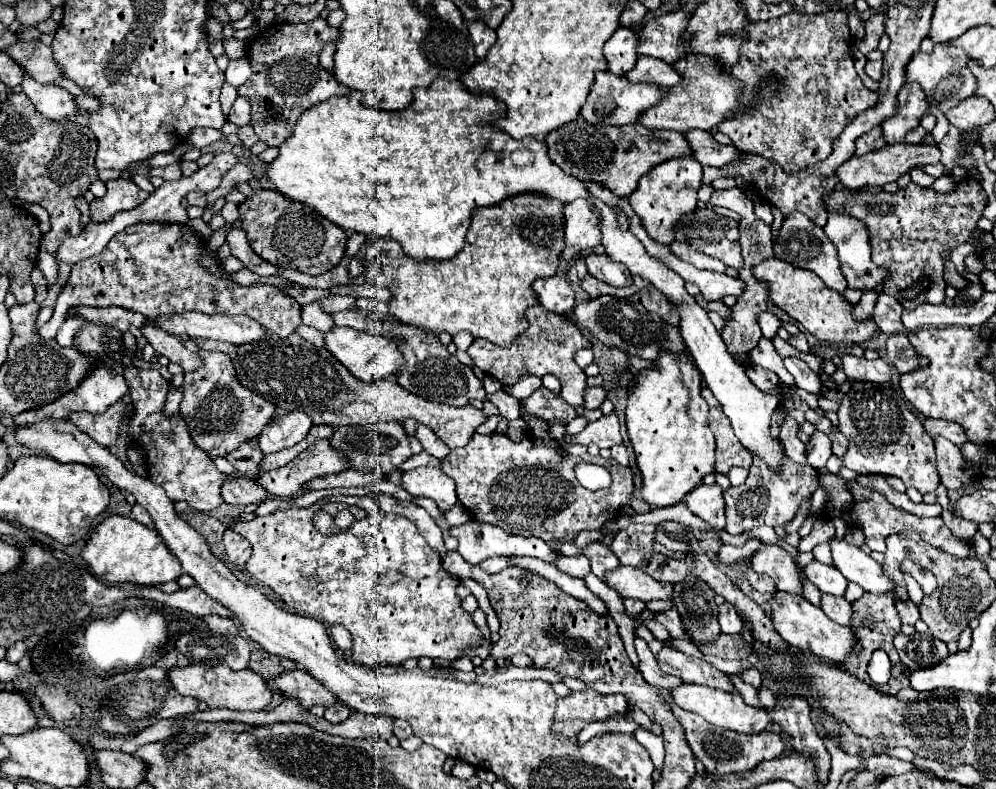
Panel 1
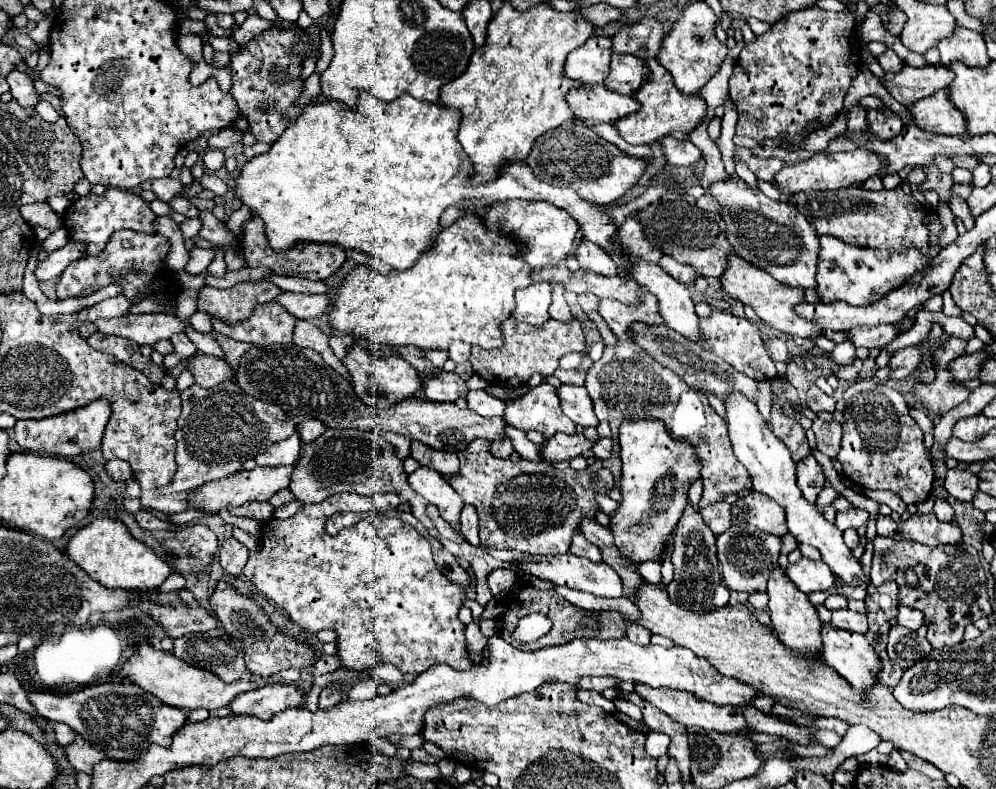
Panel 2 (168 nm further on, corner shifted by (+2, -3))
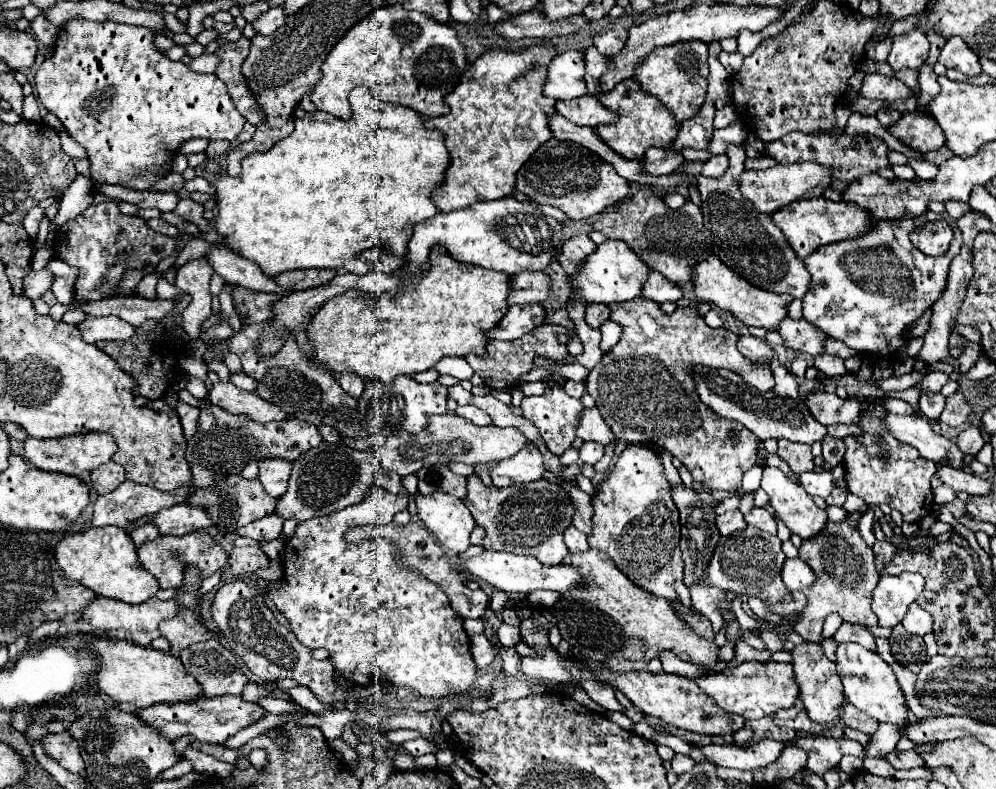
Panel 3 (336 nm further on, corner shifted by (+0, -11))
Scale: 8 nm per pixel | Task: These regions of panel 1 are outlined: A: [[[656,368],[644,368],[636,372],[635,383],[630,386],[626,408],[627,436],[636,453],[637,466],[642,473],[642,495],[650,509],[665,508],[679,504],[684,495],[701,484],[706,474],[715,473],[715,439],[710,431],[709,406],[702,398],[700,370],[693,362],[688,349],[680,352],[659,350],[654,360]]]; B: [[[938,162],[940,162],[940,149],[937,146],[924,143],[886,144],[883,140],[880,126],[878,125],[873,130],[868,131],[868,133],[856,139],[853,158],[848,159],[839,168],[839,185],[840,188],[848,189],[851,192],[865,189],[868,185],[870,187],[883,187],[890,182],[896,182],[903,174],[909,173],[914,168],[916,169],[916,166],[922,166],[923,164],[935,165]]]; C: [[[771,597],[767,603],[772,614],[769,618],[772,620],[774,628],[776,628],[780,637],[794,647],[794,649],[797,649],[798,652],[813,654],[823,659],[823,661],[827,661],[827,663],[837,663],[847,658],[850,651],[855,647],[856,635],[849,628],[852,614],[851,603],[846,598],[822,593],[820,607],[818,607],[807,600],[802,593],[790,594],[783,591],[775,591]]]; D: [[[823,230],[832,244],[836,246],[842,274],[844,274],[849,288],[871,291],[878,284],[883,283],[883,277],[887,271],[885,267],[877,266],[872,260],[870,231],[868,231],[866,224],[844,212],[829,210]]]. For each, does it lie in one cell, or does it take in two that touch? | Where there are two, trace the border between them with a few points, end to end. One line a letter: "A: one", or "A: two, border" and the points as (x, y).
A: one
B: two, border (886, 144), (862, 156), (853, 156)
C: two, border (821, 606), (821, 609), (831, 619), (848, 626)
D: one

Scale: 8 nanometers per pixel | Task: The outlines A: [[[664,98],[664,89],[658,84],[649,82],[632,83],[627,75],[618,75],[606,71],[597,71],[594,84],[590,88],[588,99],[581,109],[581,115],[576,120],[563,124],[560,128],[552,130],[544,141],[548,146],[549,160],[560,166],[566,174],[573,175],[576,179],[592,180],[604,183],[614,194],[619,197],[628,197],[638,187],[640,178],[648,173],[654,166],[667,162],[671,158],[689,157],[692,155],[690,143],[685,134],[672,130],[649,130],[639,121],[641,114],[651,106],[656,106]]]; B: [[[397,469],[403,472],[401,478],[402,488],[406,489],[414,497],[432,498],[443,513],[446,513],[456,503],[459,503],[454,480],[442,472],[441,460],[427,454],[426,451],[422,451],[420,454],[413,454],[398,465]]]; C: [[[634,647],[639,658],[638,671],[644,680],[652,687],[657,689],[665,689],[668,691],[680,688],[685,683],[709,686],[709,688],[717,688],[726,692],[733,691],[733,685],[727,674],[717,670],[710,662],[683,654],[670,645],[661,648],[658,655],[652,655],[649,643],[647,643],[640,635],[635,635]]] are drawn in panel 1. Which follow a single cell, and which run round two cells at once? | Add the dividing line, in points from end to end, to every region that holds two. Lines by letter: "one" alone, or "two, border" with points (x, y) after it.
A: two, border (581, 115), (587, 122), (603, 126), (625, 125), (638, 121)
B: two, border (440, 469), (432, 466), (419, 466), (403, 472)
C: two, border (655, 655), (657, 665), (663, 671), (673, 674), (685, 682)

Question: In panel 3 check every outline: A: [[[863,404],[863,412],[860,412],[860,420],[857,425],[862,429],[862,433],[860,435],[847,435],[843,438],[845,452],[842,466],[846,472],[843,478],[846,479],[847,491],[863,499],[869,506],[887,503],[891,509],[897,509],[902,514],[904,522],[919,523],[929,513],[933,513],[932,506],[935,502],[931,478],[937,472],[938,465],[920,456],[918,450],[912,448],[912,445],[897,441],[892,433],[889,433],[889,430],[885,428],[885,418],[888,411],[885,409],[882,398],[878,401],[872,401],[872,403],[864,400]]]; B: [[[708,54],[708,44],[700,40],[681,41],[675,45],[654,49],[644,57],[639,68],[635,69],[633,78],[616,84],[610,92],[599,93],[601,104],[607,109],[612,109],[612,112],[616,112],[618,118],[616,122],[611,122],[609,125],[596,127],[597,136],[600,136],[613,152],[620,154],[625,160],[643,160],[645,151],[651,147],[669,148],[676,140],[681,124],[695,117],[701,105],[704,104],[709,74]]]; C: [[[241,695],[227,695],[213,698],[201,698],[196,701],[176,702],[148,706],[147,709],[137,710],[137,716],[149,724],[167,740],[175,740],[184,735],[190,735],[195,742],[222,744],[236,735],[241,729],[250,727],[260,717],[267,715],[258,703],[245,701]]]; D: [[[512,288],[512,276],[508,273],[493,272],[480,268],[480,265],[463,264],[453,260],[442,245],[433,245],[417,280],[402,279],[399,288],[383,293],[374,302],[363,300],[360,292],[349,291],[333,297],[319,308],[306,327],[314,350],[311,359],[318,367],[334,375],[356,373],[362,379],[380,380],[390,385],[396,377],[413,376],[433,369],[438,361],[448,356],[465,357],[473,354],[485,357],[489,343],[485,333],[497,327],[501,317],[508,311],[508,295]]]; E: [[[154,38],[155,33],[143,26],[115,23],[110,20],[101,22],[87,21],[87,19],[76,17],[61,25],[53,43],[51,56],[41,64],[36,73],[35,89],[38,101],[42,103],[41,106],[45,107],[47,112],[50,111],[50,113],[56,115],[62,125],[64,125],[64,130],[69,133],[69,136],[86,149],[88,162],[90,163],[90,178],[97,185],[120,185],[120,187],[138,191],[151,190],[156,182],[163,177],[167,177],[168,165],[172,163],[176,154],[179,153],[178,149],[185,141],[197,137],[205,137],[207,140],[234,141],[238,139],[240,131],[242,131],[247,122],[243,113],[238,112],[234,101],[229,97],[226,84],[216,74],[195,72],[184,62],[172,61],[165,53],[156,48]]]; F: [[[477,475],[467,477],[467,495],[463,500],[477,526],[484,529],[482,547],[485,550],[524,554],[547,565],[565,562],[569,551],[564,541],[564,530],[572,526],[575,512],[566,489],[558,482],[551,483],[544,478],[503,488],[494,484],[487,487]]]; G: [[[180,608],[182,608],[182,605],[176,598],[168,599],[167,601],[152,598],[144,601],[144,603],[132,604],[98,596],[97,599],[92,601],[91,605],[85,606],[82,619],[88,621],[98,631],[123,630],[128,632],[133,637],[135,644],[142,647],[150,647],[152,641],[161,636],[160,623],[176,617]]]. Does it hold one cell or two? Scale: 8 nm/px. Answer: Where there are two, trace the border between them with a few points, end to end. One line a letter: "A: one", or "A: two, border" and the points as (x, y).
A: one
B: two, border (632, 78), (646, 92), (655, 96), (680, 124)
C: one
D: one
E: one
F: one
G: one

